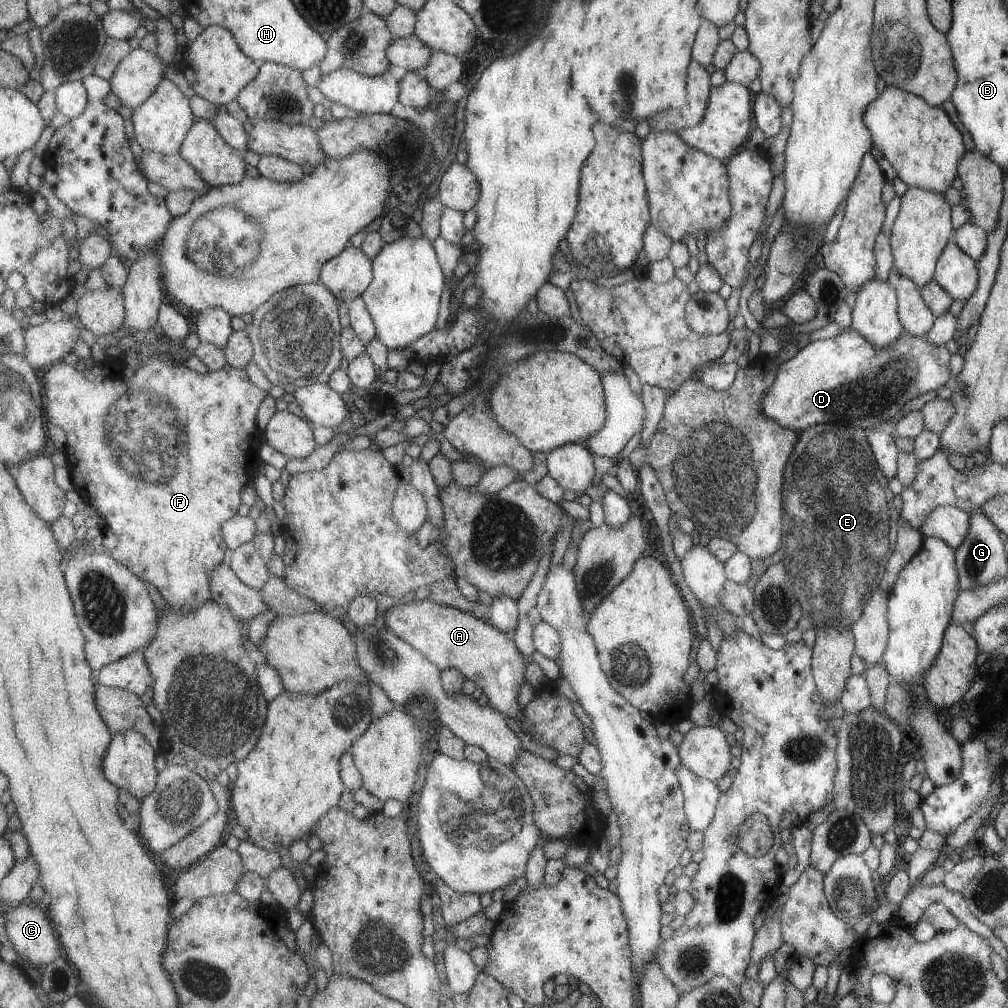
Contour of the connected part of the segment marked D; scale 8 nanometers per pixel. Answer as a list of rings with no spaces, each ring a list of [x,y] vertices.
[[[845,329],[845,331],[842,331],[833,338],[811,341],[805,347],[799,349],[790,359],[783,361],[778,366],[774,382],[771,383],[771,386],[767,389],[765,396],[762,398],[762,411],[768,419],[774,420],[778,425],[782,425],[783,428],[794,430],[797,433],[815,423],[832,422],[843,422],[856,429],[869,430],[871,427],[875,426],[875,424],[886,423],[886,421],[888,421],[905,402],[911,400],[911,398],[916,397],[918,394],[926,393],[929,390],[936,390],[944,386],[949,378],[949,357],[950,353],[945,345],[931,344],[930,341],[925,338],[925,335],[915,336],[902,332],[901,338],[890,347],[877,348],[872,345],[870,341],[865,340],[856,330],[851,329],[849,332]]]

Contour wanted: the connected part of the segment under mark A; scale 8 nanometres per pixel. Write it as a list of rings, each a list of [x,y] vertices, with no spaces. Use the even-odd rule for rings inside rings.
[[[431,599],[416,603],[401,601],[388,609],[385,625],[397,636],[418,648],[442,671],[458,668],[467,679],[473,680],[489,700],[489,704],[507,716],[515,716],[522,722],[523,704],[519,704],[519,692],[526,681],[526,656],[519,652],[515,639],[508,632],[501,632],[492,622]]]

